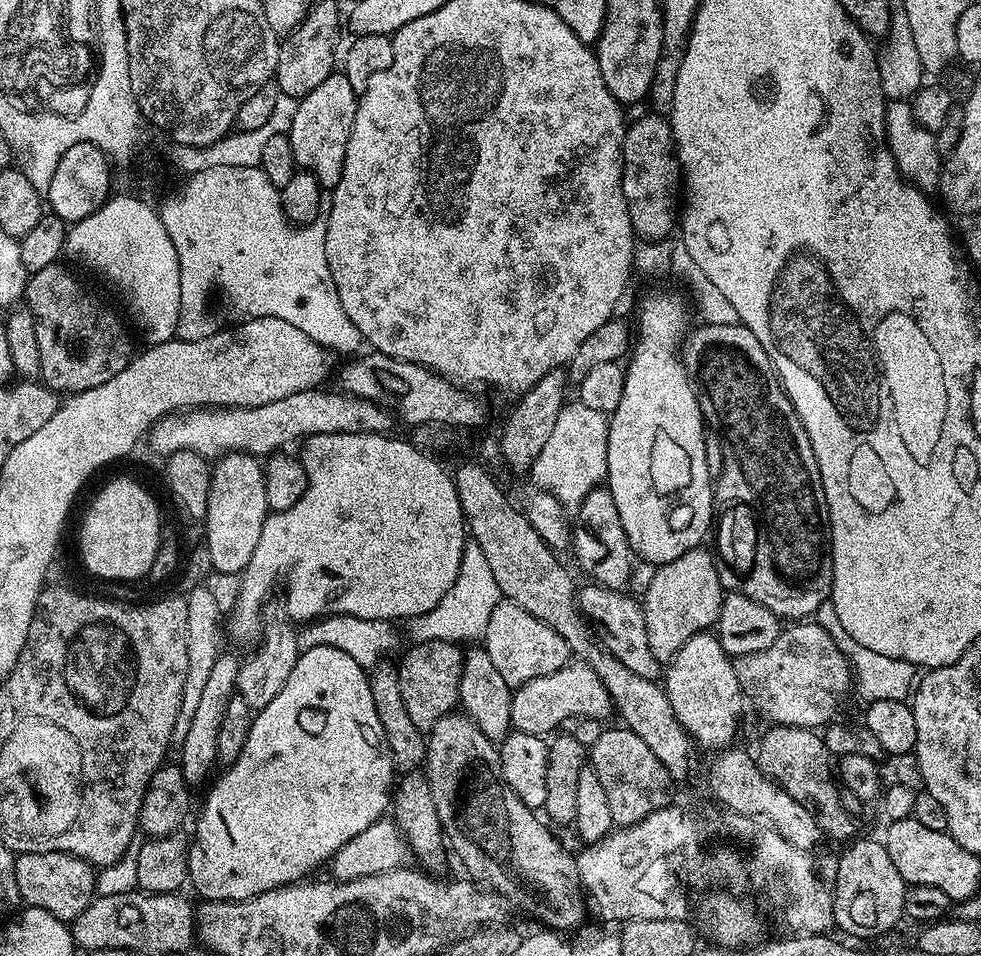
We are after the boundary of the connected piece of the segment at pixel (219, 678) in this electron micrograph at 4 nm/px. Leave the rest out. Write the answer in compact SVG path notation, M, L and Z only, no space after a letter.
M228 650L221 651L216 657L214 666L210 670L210 678L206 680L206 687L202 690L202 698L198 700L198 707L194 710L194 718L190 718L190 730L186 730L179 743L181 746L178 763L190 786L196 786L204 779L207 781L213 775L212 768L217 767L218 729L222 726L222 714L226 714L226 706L232 701L236 692L236 679L241 663L241 659L237 659L235 654Z

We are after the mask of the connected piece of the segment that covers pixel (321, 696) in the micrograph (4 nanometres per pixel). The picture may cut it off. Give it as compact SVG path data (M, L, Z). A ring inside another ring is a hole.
M314 646L301 651L296 660L294 670L290 670L290 678L286 678L286 686L278 690L270 706L259 709L252 717L250 738L246 738L246 746L242 746L242 754L234 763L227 765L220 777L211 781L212 789L200 808L200 817L196 820L196 837L191 837L188 846L188 879L190 888L204 900L245 900L251 896L262 894L271 888L283 888L285 884L303 881L307 872L320 868L331 861L332 855L339 848L346 846L350 838L362 834L366 826L385 815L390 804L390 789L394 784L392 772L394 765L392 755L386 742L386 734L382 734L382 722L378 722L378 710L374 710L374 694L370 694L369 673L350 654L342 654L342 650L334 650L334 646Z

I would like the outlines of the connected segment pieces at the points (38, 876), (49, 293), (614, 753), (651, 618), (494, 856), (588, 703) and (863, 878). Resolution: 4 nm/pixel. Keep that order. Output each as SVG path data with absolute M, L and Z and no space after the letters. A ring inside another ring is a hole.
M22 852L16 856L14 866L21 901L29 908L50 910L54 918L65 922L79 918L82 910L92 903L97 895L96 874L93 865L73 852Z
M57 262L46 266L46 270L31 273L24 291L24 300L37 326L38 349L41 354L39 379L57 394L75 394L110 382L110 378L114 378L114 374L118 374L118 370L126 367L132 359L134 349L119 318L107 312L62 265Z
M623 726L605 727L604 732L598 734L598 742L594 742L590 746L590 766L594 770L598 770L598 782L602 782L602 790L606 790L606 798L610 801L613 825L628 828L632 824L642 822L642 818L654 814L654 810L669 807L668 784L670 785L670 777L666 766L662 766L662 762L658 762L658 757L651 752L650 746L646 746L646 742L642 742L642 738L638 738L638 734L634 734L629 728Z
M707 547L691 548L686 550L678 558L674 558L668 564L659 565L651 573L650 579L643 589L642 607L644 610L644 621L646 622L646 634L650 642L650 650L654 650L654 658L661 662L667 662L694 638L694 634L709 631L715 625L720 616L720 607L725 598L725 590L722 582L718 578L716 569L716 558L711 551L707 552Z
M453 710L447 716L438 718L426 736L428 758L426 779L434 806L438 810L440 827L447 843L456 851L460 864L475 883L489 888L504 897L509 905L521 904L532 916L541 920L541 925L552 930L576 928L586 916L586 904L582 899L580 875L576 869L576 856L568 853L556 841L553 829L533 809L527 808L500 779L496 767L500 759L499 747L463 711Z
M569 662L563 664L554 674L542 674L542 678L534 678L526 682L512 694L512 726L515 731L547 737L555 733L561 722L571 716L585 716L601 722L607 721L608 715L613 715L614 705L602 678L590 670L590 666L583 662Z
M879 839L859 840L849 843L845 847L849 848L838 856L838 878L832 892L834 924L837 929L840 927L845 932L845 937L880 936L890 931L899 920L905 919L906 885Z

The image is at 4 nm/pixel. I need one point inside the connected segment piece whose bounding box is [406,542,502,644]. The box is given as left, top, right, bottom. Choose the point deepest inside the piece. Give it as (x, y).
(464, 612)

